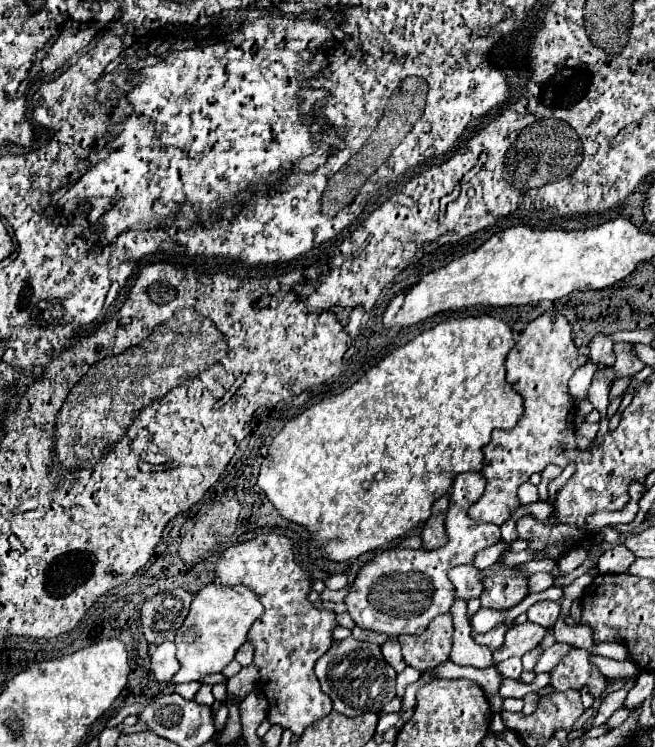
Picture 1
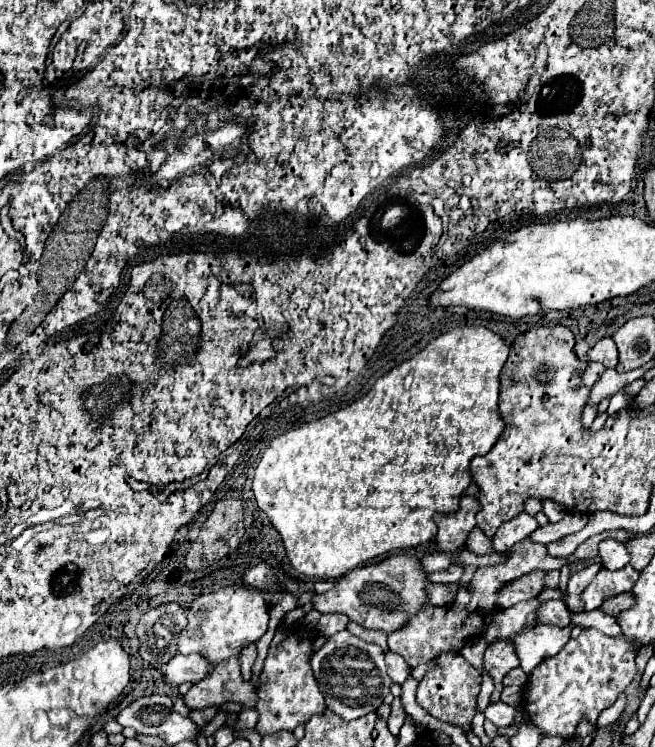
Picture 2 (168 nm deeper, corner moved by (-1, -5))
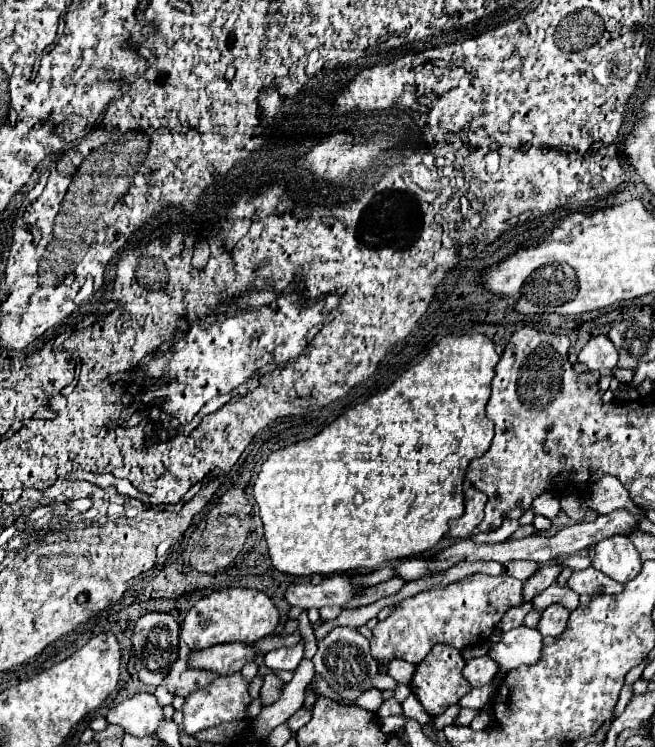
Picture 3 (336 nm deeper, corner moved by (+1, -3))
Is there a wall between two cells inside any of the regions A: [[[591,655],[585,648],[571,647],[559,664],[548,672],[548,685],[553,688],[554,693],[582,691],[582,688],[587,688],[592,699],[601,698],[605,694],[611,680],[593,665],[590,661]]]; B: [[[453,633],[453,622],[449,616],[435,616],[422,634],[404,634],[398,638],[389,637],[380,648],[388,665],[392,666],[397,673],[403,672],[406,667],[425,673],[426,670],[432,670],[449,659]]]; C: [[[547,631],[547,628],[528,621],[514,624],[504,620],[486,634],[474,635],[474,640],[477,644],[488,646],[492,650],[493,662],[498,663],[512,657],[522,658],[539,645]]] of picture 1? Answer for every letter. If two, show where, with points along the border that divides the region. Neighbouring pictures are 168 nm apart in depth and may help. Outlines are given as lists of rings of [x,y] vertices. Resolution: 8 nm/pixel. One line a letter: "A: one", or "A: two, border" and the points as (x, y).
A: one
B: two, border (398, 638), (397, 641), (402, 659), (408, 666)
C: two, border (514, 625), (504, 634), (502, 643), (498, 648), (492, 651)

